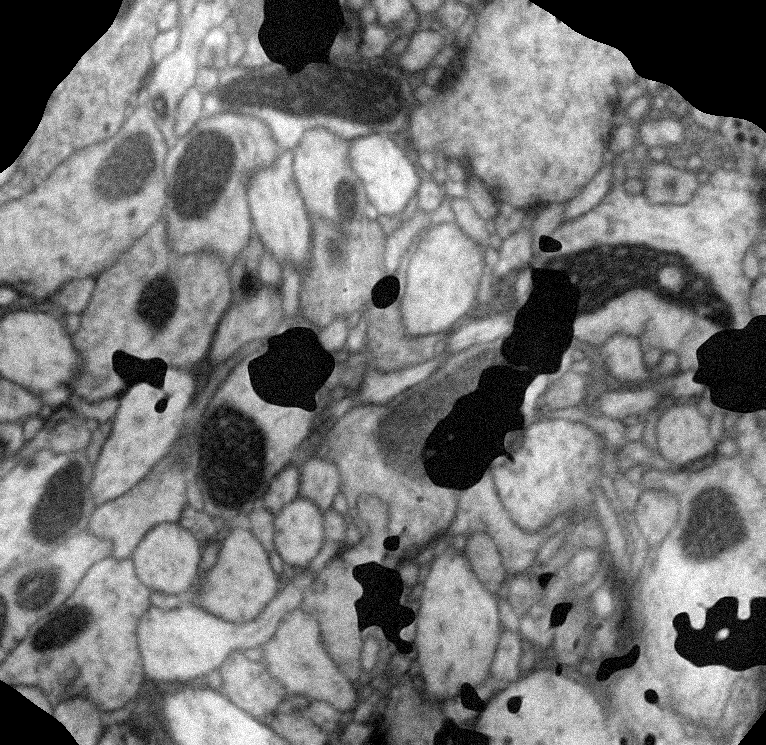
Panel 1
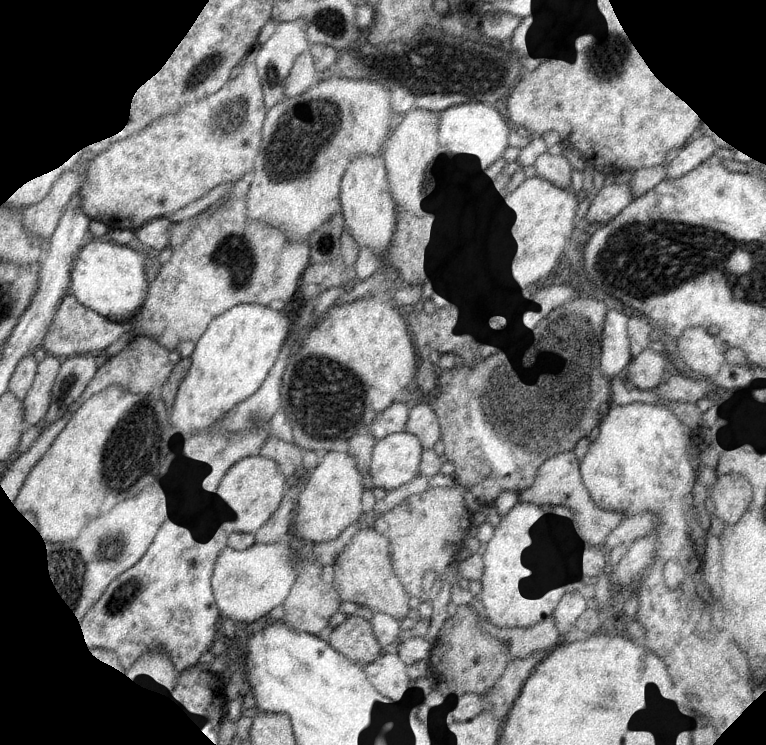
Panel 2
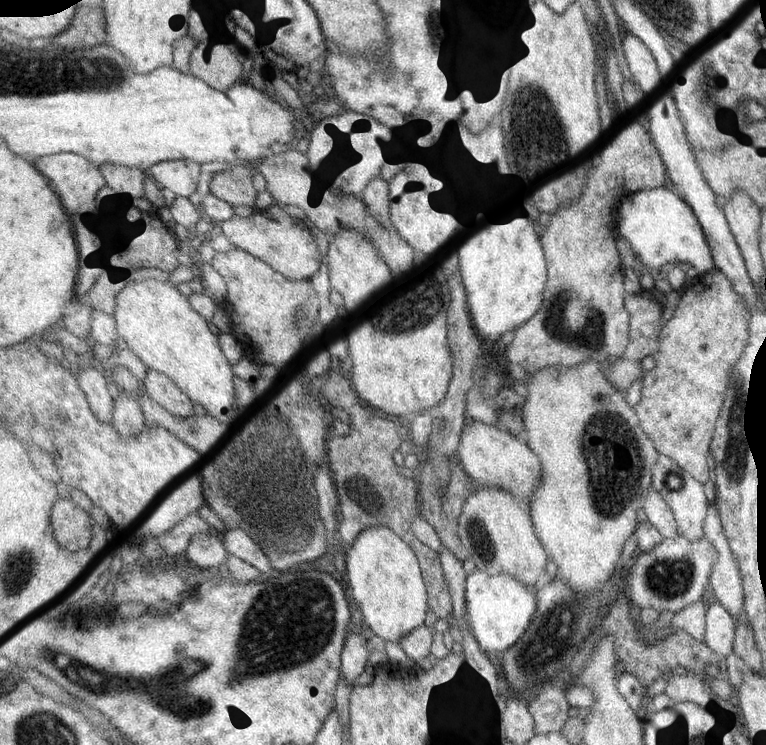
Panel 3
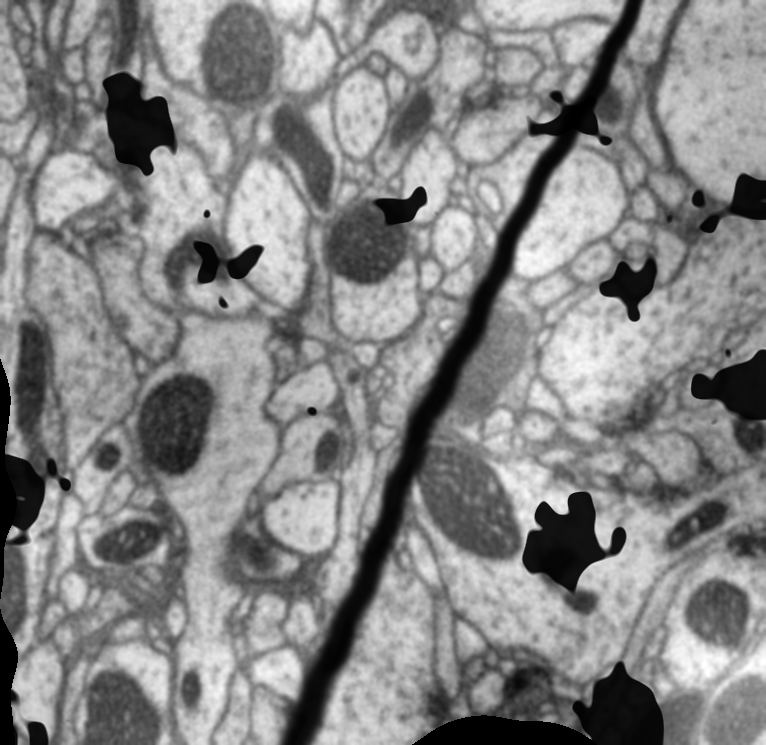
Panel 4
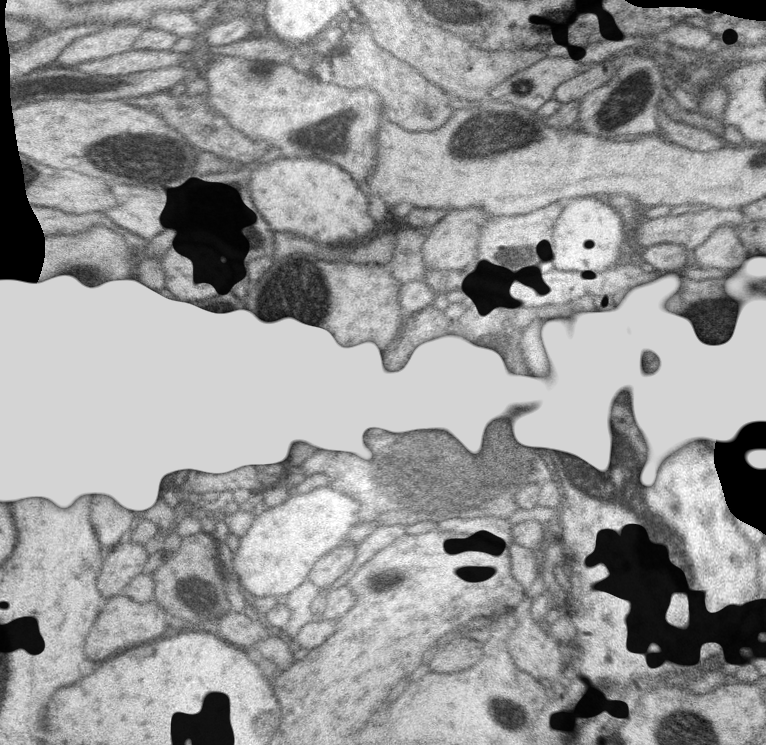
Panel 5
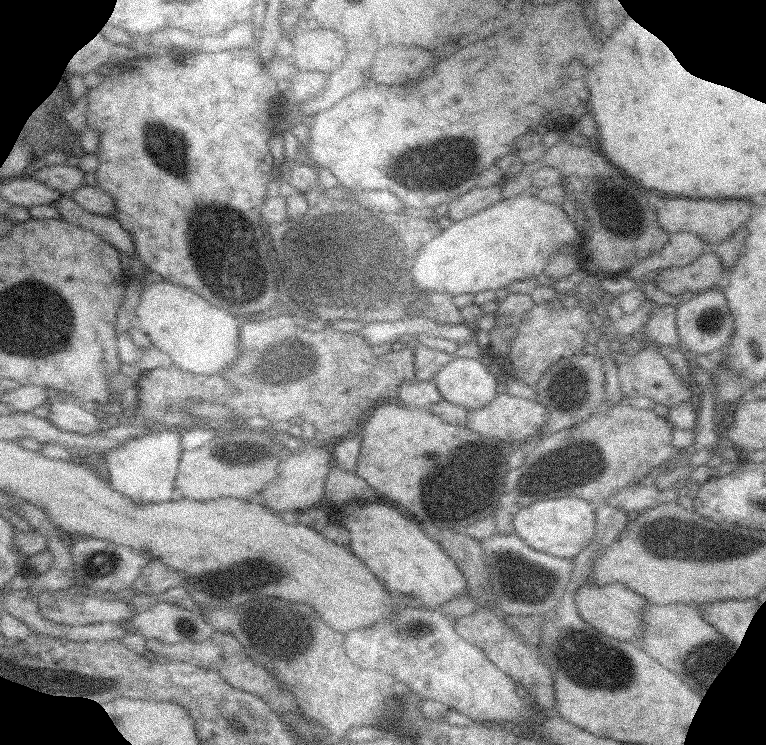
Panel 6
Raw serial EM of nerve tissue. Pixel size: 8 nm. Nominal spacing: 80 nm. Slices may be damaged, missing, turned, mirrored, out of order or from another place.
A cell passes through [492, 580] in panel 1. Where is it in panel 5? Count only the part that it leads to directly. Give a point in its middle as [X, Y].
[334, 563]

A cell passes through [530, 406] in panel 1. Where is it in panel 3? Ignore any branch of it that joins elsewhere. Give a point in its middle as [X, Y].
[241, 545]

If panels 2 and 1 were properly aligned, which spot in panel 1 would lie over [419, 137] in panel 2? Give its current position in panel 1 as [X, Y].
[320, 167]

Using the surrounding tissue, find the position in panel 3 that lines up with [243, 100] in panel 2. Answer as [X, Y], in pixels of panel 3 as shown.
[687, 447]

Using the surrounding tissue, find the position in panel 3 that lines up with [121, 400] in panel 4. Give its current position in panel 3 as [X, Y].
[653, 428]

